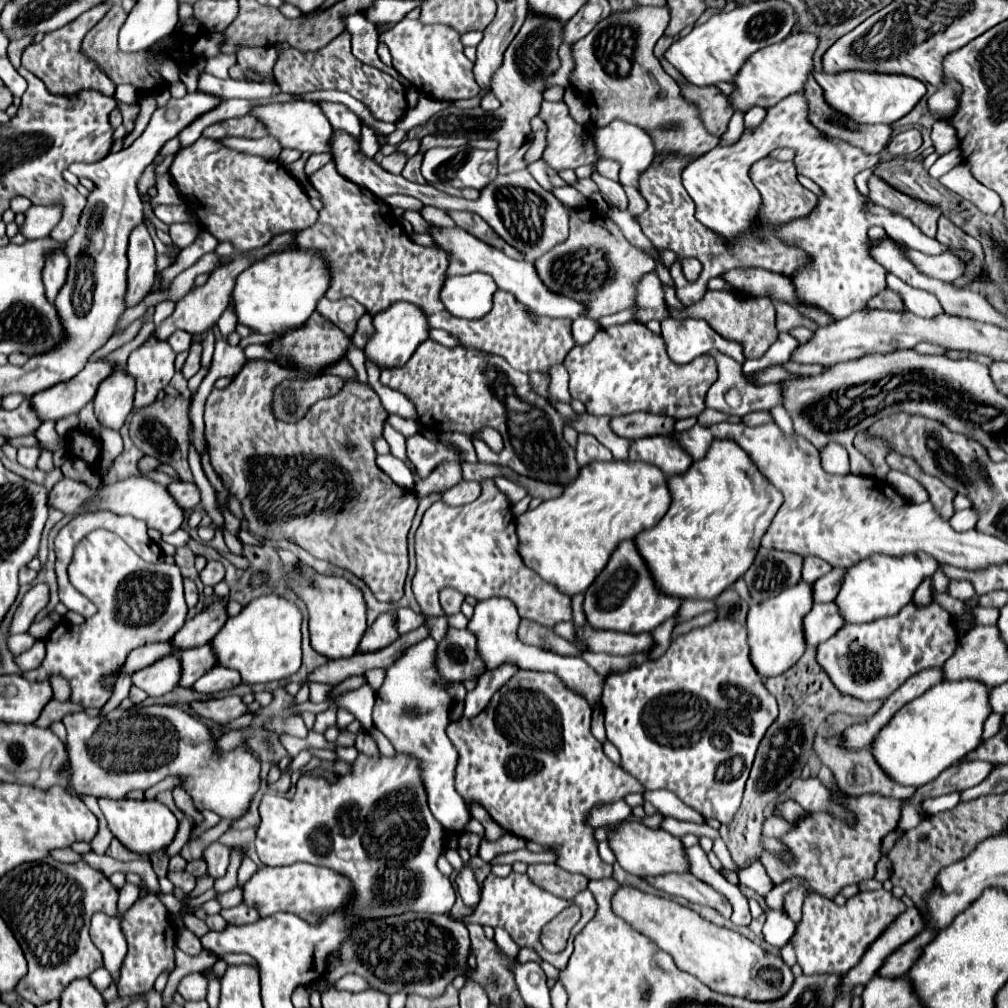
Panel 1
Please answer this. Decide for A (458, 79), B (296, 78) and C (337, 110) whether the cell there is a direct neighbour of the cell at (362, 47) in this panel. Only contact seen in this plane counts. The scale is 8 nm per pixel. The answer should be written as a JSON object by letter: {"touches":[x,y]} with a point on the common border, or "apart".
{"A":{"touches":[403,76]},"B":{"touches":[372,65]},"C":"apart"}

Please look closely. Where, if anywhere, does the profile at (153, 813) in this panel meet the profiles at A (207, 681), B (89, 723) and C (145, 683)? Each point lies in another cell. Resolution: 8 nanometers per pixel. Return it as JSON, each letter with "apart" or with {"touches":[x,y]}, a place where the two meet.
{"A":"apart","B":{"touches":[111,798]},"C":"apart"}

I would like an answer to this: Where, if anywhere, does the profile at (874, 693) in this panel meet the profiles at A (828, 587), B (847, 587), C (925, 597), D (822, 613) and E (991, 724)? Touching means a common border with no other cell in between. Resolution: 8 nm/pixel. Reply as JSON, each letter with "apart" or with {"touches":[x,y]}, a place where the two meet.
{"A":"apart","B":{"touches":[879,618]},"C":{"touches":[920,605]},"D":{"touches":[829,637]},"E":"apart"}

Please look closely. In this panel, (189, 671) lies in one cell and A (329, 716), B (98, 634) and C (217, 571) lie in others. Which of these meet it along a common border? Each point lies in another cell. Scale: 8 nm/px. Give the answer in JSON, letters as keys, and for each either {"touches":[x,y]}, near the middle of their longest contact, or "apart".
{"A":"apart","B":"apart","C":"apart"}

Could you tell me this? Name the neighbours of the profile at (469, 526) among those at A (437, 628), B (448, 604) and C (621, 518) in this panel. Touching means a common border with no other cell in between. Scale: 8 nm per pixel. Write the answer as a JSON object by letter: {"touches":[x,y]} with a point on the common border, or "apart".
{"A":{"touches":[433,615]},"B":{"touches":[444,589]},"C":{"touches":[531,568]}}

